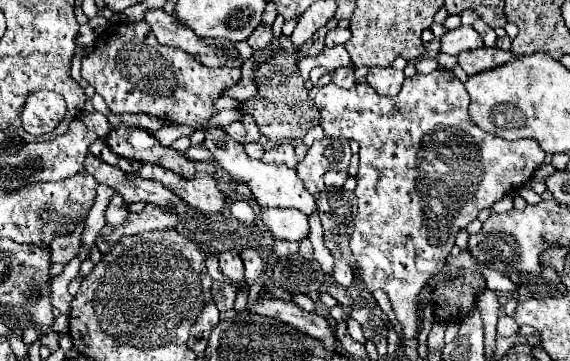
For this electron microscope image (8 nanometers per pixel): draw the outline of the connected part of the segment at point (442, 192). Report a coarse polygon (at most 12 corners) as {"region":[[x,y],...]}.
{"region":[[448,69],[314,101],[360,143],[356,277],[404,335],[456,233],[546,153]]}

